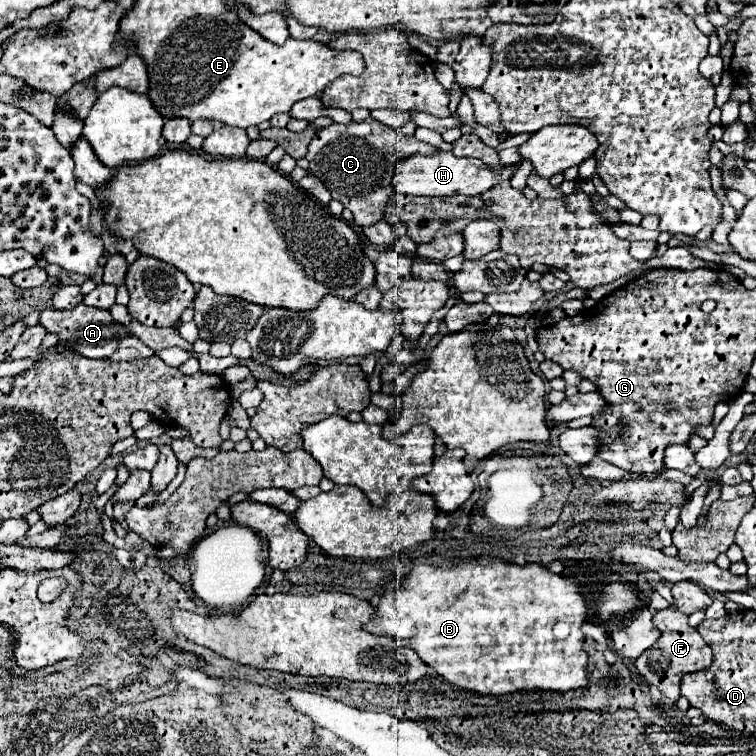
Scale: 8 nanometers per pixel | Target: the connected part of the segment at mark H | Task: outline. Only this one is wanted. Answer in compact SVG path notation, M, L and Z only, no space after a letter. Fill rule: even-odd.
M434 152L430 156L408 156L406 160L398 162L396 176L394 176L394 188L402 194L414 194L414 196L434 196L434 198L446 198L456 194L466 196L480 196L482 192L490 190L500 180L510 180L514 176L516 166L504 166L500 172L492 172L486 168L484 162L476 158L458 158L452 152Z

